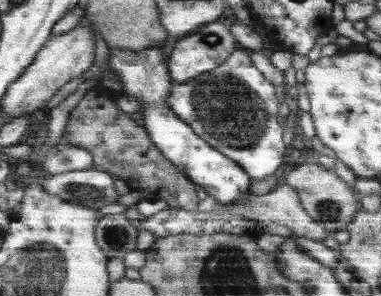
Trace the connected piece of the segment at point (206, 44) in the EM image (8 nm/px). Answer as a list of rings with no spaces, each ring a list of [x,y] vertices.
[[[217,20],[199,28],[200,32],[196,32],[192,36],[184,36],[171,43],[172,58],[169,62],[169,73],[173,78],[173,84],[190,81],[198,77],[200,73],[208,73],[218,68],[231,56],[232,52],[235,52],[236,46],[238,46],[231,31]]]

